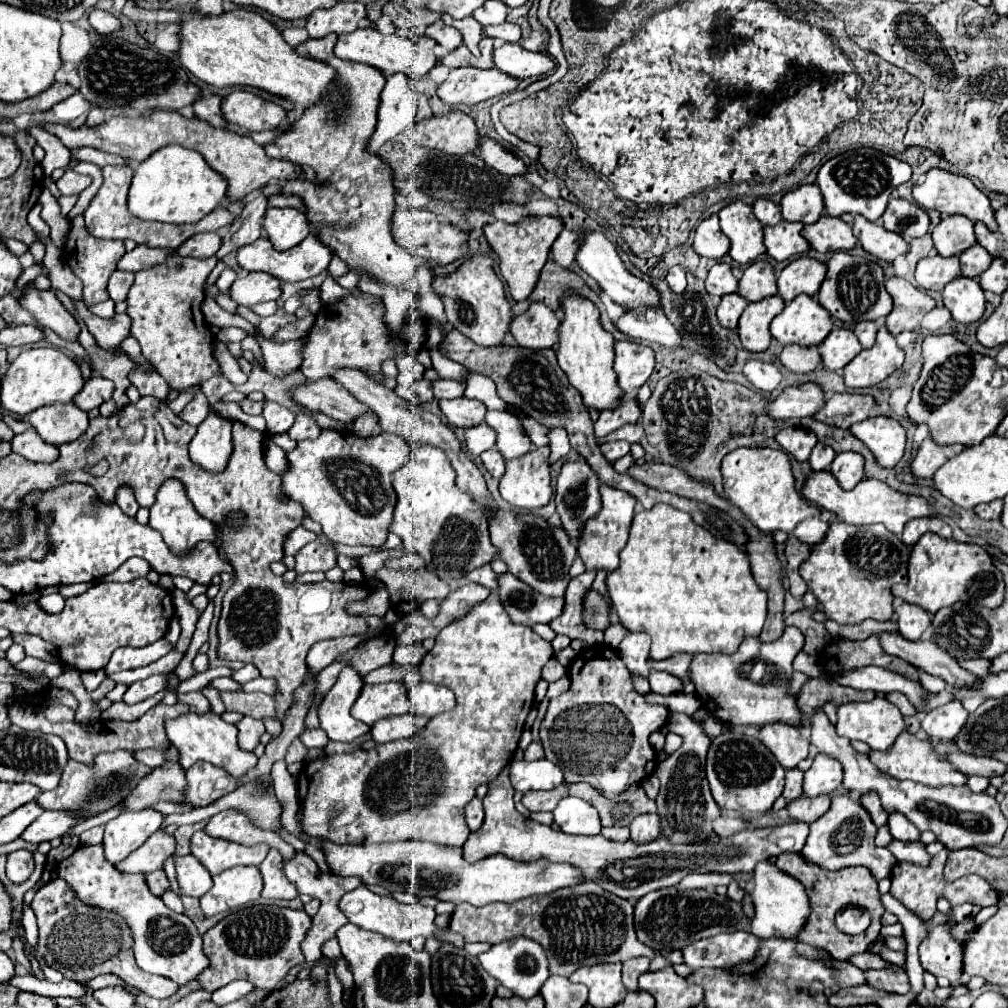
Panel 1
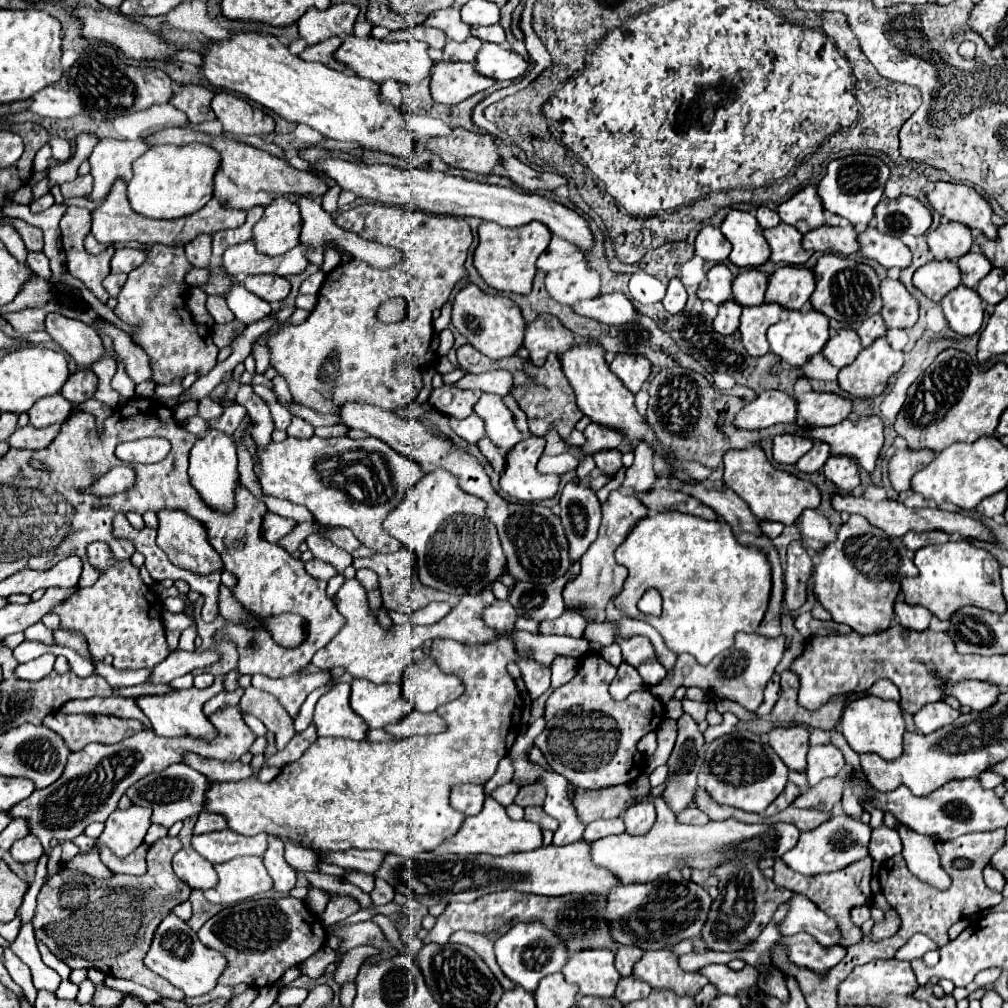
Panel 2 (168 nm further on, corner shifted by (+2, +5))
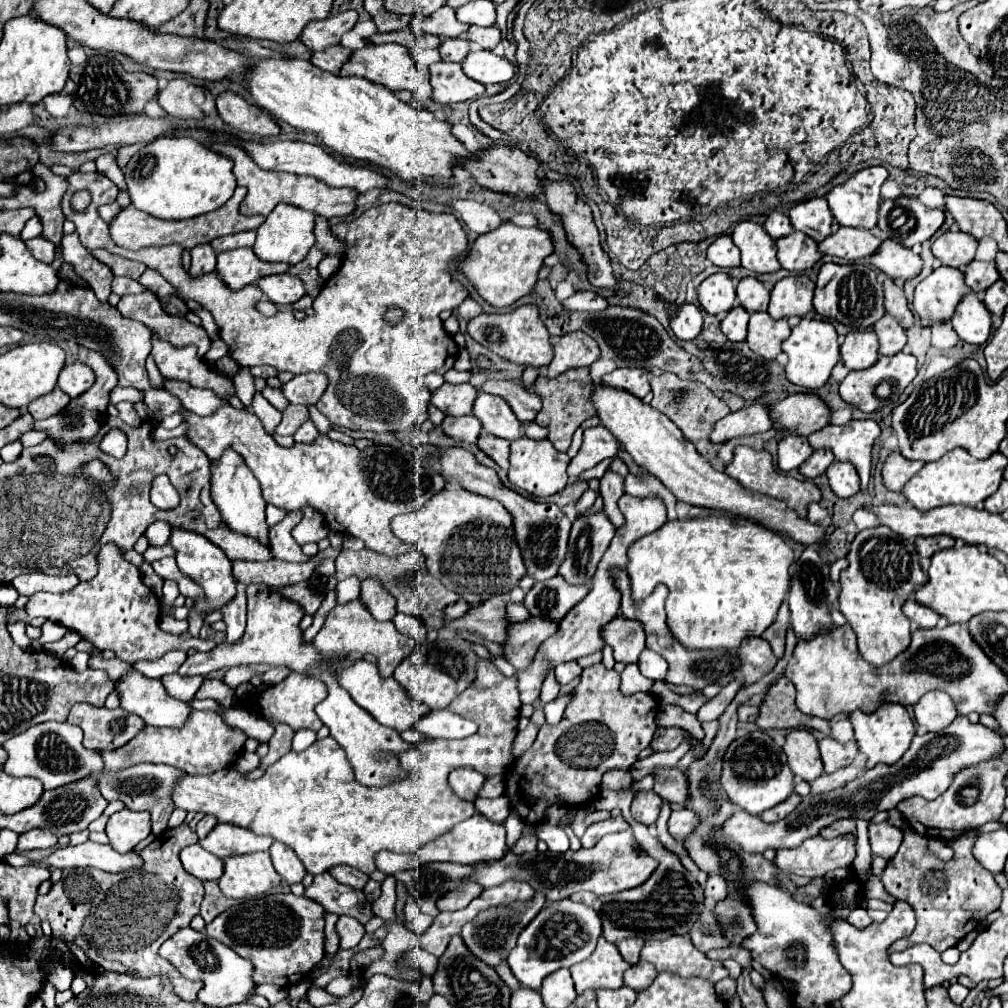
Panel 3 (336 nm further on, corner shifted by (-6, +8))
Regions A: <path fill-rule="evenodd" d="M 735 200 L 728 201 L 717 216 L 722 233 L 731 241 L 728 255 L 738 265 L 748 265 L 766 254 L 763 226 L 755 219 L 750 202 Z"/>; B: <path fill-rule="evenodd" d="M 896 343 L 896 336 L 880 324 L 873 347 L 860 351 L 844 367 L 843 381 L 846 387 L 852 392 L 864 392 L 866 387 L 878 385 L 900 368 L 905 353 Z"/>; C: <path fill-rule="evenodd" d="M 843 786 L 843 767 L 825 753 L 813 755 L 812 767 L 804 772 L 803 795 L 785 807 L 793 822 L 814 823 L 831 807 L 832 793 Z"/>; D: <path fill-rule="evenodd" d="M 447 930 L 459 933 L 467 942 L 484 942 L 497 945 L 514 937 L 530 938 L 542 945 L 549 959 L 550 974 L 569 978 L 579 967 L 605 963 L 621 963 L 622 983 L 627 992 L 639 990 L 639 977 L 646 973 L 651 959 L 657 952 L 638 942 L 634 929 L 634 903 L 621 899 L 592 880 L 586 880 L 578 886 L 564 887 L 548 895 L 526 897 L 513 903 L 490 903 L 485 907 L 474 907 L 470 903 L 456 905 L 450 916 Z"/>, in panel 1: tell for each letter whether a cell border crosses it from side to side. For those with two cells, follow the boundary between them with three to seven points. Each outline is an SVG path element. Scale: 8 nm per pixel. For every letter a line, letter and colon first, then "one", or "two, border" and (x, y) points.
A: one
B: one
C: two, border (803, 794), (815, 796), (825, 793), (831, 796)
D: two, border (650, 959), (642, 955), (633, 956), (627, 958), (622, 963)

